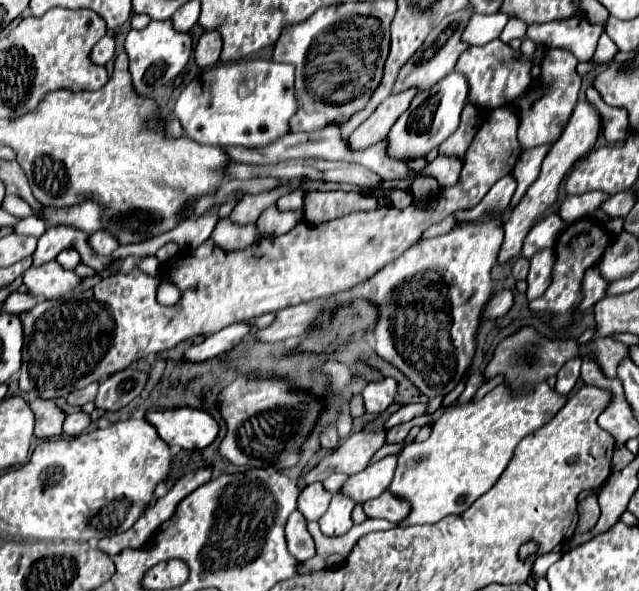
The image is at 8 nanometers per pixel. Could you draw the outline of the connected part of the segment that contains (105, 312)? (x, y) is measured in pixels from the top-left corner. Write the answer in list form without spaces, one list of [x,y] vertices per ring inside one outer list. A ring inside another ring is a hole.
[[[490,41],[484,47],[468,47],[454,71],[462,73],[470,85],[470,99],[474,105],[480,109],[492,109],[482,127],[478,129],[472,145],[466,151],[464,157],[464,167],[460,173],[458,185],[450,189],[442,189],[440,197],[434,199],[432,209],[428,211],[418,211],[412,205],[406,209],[394,209],[394,207],[382,207],[366,213],[350,213],[342,219],[322,223],[318,227],[308,227],[306,223],[294,227],[290,233],[276,237],[276,239],[266,239],[260,241],[252,247],[230,251],[224,261],[224,251],[216,249],[212,241],[204,241],[198,249],[188,251],[182,255],[182,263],[168,267],[166,273],[168,277],[176,283],[176,287],[182,291],[182,299],[176,307],[162,307],[156,301],[156,285],[158,279],[144,275],[142,271],[132,271],[128,275],[108,275],[104,277],[98,285],[94,285],[88,291],[82,291],[66,301],[40,301],[34,309],[20,313],[20,321],[24,327],[24,353],[22,353],[22,369],[20,369],[20,389],[22,391],[32,391],[32,389],[44,389],[46,385],[52,385],[54,389],[84,389],[86,385],[100,381],[106,375],[112,375],[120,369],[126,369],[132,361],[138,361],[146,357],[148,353],[158,353],[170,347],[176,347],[184,339],[192,339],[196,335],[212,335],[214,331],[220,331],[222,327],[238,321],[250,321],[254,317],[260,317],[264,313],[276,313],[280,309],[286,309],[290,305],[298,305],[310,299],[326,297],[330,293],[346,291],[352,285],[358,285],[372,277],[380,267],[386,263],[398,259],[410,245],[414,245],[422,233],[434,225],[440,223],[444,217],[448,217],[454,211],[464,211],[476,207],[482,197],[490,191],[490,187],[504,175],[508,175],[522,153],[522,149],[532,149],[540,145],[554,145],[558,137],[562,135],[562,129],[566,127],[566,121],[570,119],[570,113],[574,111],[574,105],[578,101],[578,91],[580,91],[580,75],[576,73],[576,57],[572,53],[562,51],[562,49],[548,49],[542,61],[542,73],[540,73],[540,85],[536,89],[530,89],[524,97],[518,97],[526,91],[530,85],[530,69],[532,63],[520,53],[514,51],[510,45],[500,43],[500,41]],[[512,99],[518,117],[508,105]]]

